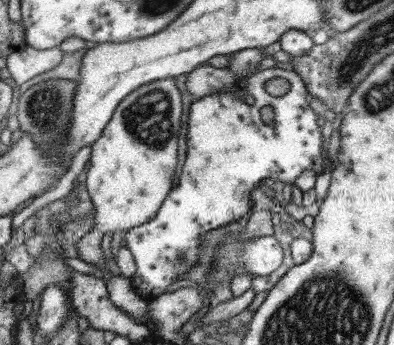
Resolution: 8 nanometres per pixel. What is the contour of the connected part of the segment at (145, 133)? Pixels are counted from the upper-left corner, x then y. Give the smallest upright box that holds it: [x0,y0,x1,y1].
[87,78,182,235]

